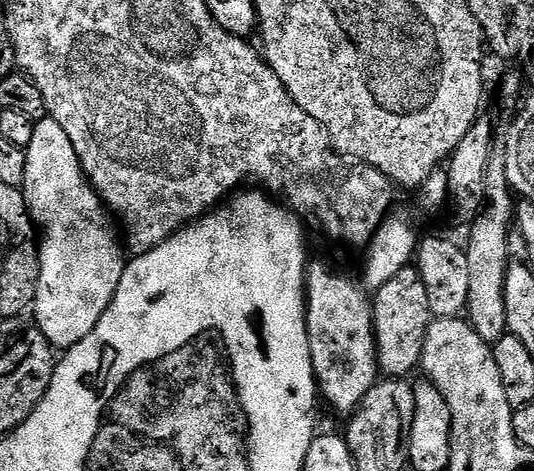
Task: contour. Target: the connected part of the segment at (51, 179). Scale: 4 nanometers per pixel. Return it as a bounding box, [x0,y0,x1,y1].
[21,117,128,351]

